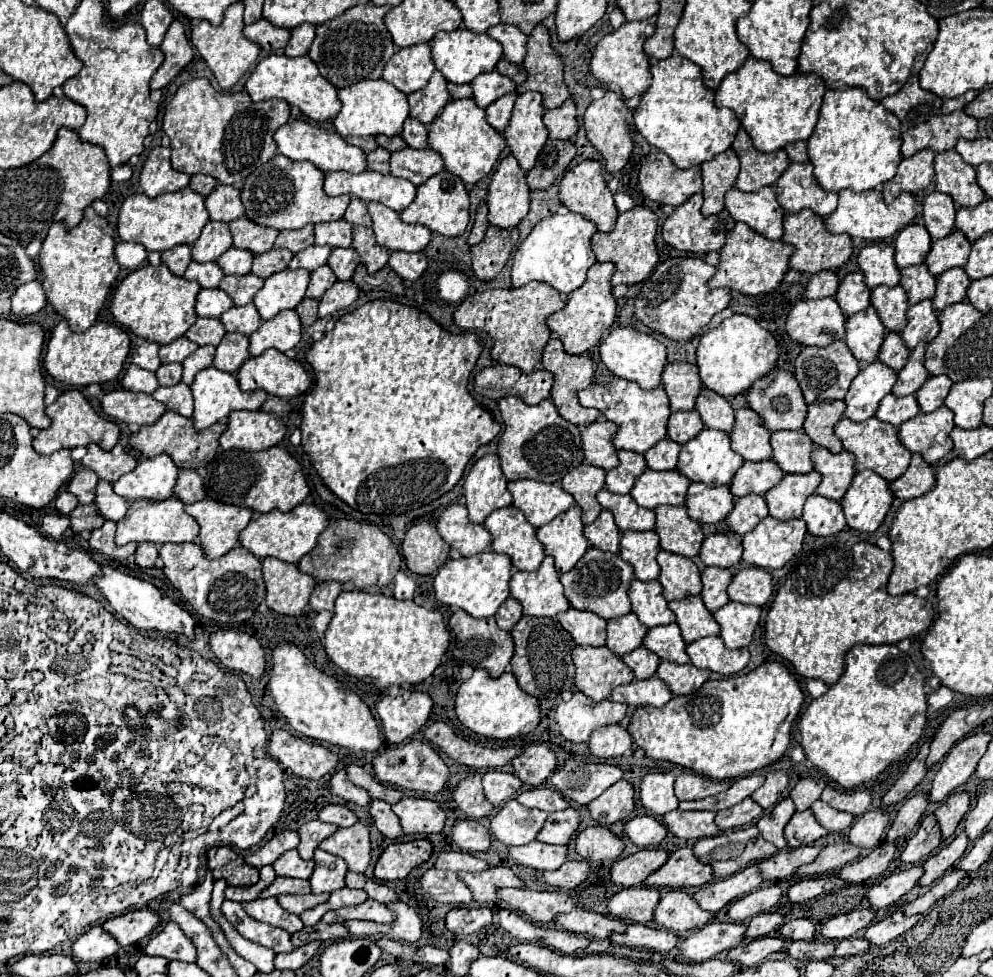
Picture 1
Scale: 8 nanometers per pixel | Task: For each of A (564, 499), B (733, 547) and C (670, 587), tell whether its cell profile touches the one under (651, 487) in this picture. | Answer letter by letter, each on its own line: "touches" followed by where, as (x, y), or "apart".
A: apart
B: apart
C: apart

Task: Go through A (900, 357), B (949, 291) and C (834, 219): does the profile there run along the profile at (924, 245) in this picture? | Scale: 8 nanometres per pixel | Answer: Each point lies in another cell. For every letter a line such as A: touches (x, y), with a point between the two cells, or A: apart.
A: apart
B: apart
C: touches (905, 226)

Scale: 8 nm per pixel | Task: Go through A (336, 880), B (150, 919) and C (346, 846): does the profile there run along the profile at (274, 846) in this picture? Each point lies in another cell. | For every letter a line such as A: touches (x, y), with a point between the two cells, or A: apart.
A: apart
B: apart
C: apart

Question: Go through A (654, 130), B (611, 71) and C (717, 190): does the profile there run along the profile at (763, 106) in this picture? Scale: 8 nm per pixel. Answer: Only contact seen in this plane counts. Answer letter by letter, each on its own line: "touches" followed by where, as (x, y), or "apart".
A: touches (727, 108)
B: apart
C: apart

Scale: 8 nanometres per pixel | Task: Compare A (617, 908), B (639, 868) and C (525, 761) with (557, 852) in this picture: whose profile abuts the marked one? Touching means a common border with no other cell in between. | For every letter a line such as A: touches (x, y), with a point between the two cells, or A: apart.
A: apart
B: apart
C: apart

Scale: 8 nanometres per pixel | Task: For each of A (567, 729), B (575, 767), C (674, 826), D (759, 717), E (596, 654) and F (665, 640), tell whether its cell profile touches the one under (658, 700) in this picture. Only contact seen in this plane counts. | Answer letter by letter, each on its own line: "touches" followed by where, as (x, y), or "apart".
A: touches (618, 702)
B: apart
C: apart
D: touches (655, 706)
E: touches (619, 685)
F: apart

